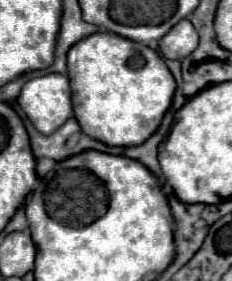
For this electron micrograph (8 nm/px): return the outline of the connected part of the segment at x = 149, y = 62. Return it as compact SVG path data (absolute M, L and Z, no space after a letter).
M95 33L73 45L73 49L69 49L67 77L71 81L75 119L79 121L85 135L105 145L131 147L145 143L161 125L161 119L169 109L175 93L175 79L167 69L163 57L147 45L129 41L115 33Z

